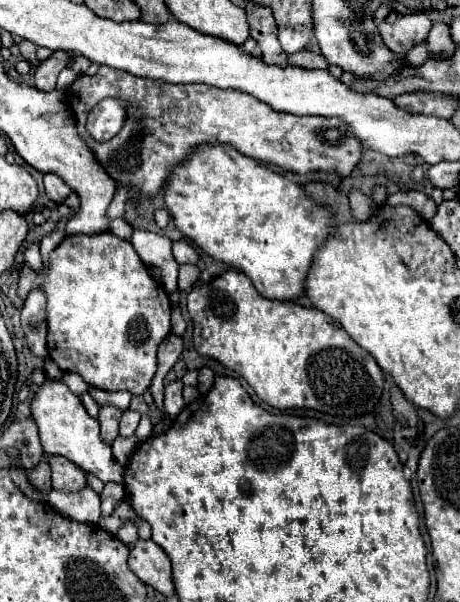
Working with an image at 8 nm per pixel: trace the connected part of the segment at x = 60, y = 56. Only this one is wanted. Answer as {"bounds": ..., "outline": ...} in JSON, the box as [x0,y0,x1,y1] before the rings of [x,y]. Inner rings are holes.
{"bounds":[35,51,67,93],"outline":[[[53,51],[49,59],[39,63],[35,71],[35,87],[39,87],[45,93],[53,91],[57,85],[57,75],[63,67],[67,67],[67,55],[63,51]]]}

